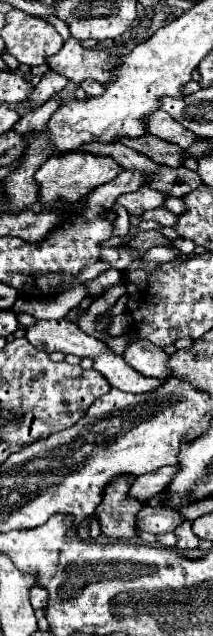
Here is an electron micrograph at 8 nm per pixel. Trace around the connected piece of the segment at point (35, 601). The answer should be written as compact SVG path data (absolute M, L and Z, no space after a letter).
M32 587L30 589L30 603L32 607L38 611L38 609L44 609L44 605L48 605L48 595L44 593L44 589L40 587Z

